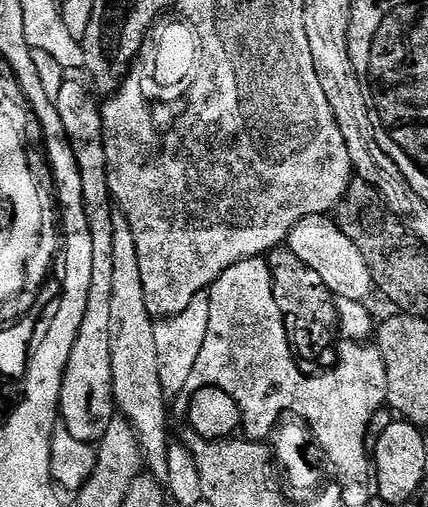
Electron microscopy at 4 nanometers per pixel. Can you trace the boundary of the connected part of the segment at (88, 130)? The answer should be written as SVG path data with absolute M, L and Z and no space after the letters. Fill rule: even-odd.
M72 78L65 79L54 105L56 116L62 118L62 126L66 130L72 153L78 162L78 170L82 174L84 209L91 218L94 242L94 270L90 278L86 314L82 318L74 350L70 350L70 358L64 371L62 390L59 393L58 416L59 419L60 416L64 419L61 420L62 427L71 436L78 438L78 442L95 445L106 434L106 430L110 430L110 422L118 415L116 400L112 396L110 366L110 294L114 290L114 242L111 227L105 220L111 217L114 211L114 201L108 190L101 105L85 85L84 88ZM100 216L104 216L104 220Z

